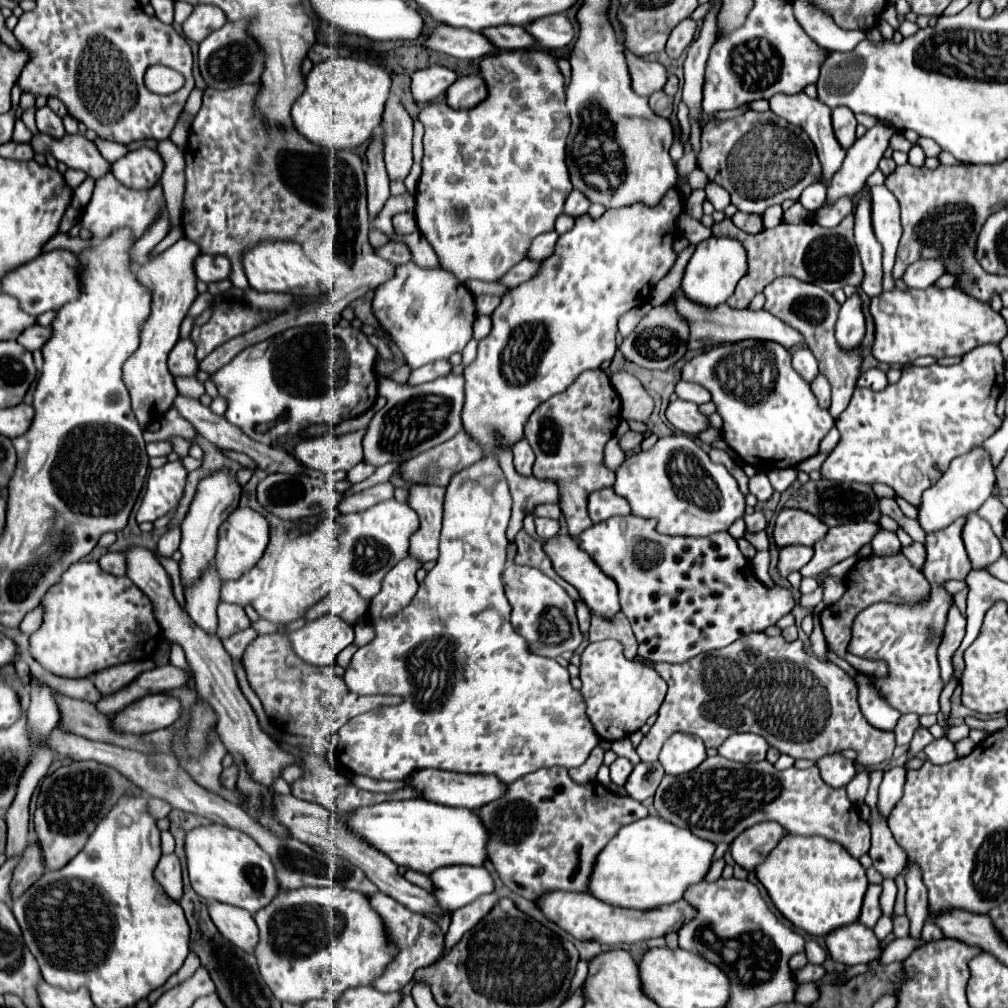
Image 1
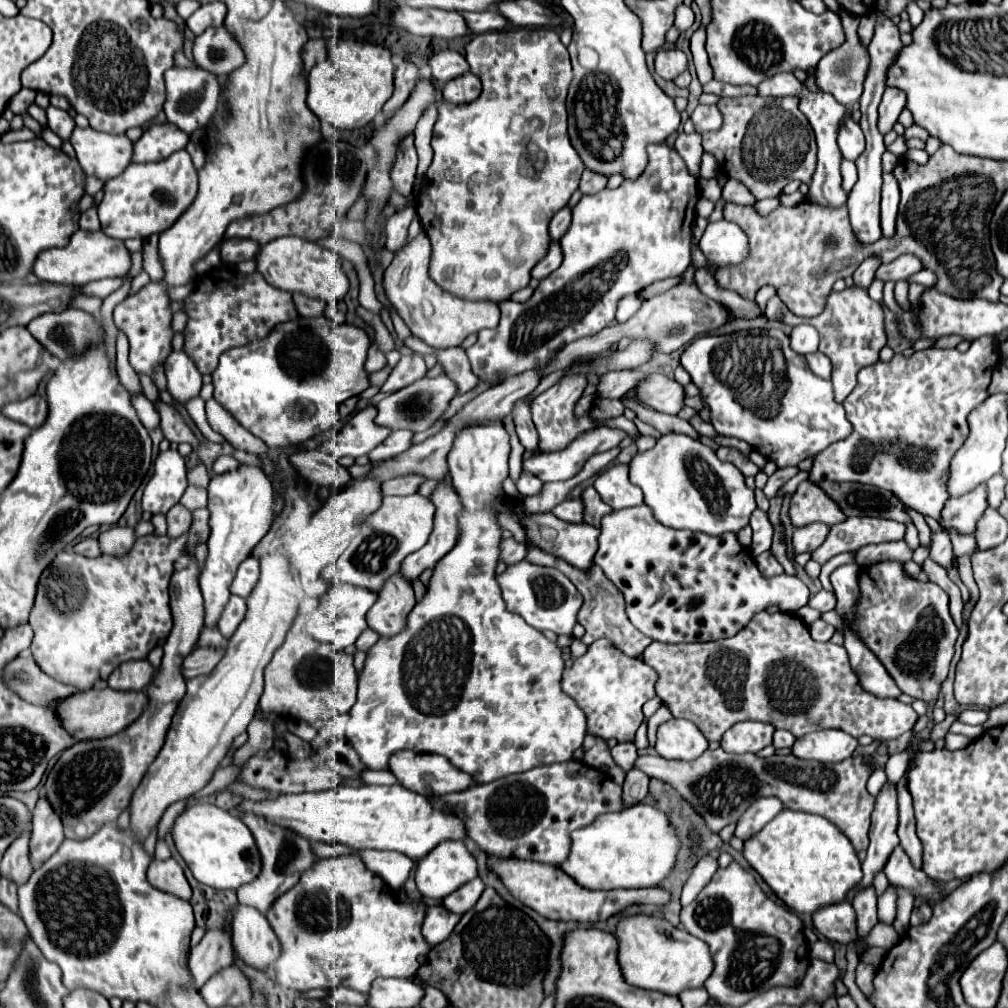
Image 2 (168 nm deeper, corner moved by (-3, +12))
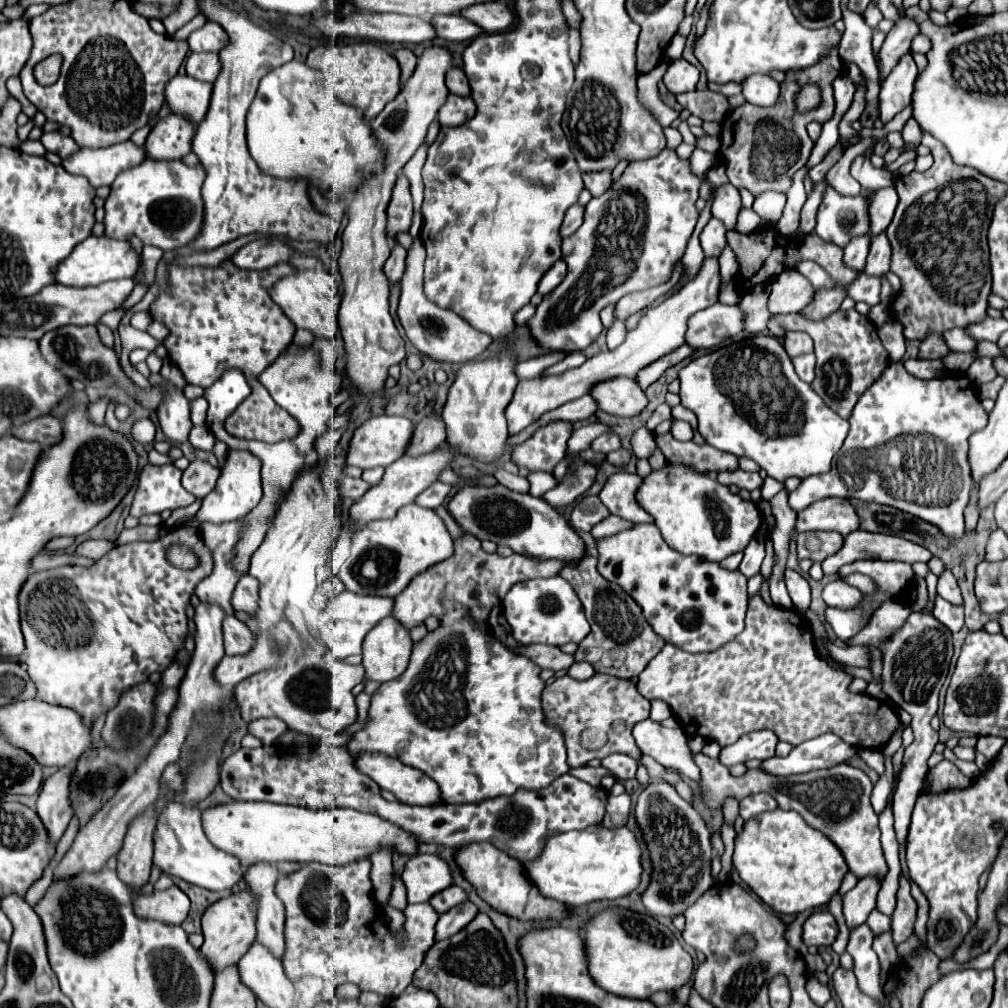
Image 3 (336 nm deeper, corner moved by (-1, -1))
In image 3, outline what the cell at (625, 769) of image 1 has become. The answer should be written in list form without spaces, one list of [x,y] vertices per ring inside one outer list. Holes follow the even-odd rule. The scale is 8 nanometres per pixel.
[[[611,753],[607,755],[605,759],[601,759],[601,765],[613,773],[613,777],[617,777],[617,781],[629,781],[629,779],[635,779],[635,771],[637,771],[637,761],[627,757],[627,755],[621,755],[621,753]]]

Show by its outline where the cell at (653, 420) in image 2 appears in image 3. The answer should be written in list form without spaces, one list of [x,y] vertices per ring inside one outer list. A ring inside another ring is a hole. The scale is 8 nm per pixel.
[[[671,433],[657,435],[659,449],[671,465],[685,465],[695,469],[697,473],[719,473],[719,471],[735,471],[737,457],[731,453],[723,453],[713,449],[711,445],[697,445],[693,441],[677,441]]]

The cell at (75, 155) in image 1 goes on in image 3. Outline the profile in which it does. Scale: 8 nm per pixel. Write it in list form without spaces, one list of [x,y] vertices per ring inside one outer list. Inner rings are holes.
[[[123,141],[105,149],[79,149],[71,157],[63,159],[61,165],[71,175],[83,175],[93,187],[111,185],[115,177],[139,165],[145,159],[145,149],[133,141]]]

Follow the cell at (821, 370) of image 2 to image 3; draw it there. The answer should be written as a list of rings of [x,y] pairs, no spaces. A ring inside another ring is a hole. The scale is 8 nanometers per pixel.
[[[805,353],[805,355],[793,357],[791,361],[793,361],[795,369],[797,369],[797,375],[799,375],[803,381],[811,383],[811,379],[813,379],[813,375],[815,375],[815,357],[813,357],[813,353]]]

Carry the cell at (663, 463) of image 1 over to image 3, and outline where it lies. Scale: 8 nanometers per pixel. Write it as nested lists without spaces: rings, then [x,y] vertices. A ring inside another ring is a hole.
[[[667,463],[665,469],[645,477],[637,491],[637,501],[653,515],[671,549],[683,555],[697,555],[705,561],[721,561],[743,551],[763,523],[761,511],[753,501],[743,501],[709,475],[699,475],[683,465]]]

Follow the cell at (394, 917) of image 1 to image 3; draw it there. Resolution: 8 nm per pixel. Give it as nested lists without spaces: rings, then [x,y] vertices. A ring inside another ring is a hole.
[[[463,901],[461,905],[449,909],[447,913],[443,913],[437,921],[437,935],[435,939],[441,941],[445,937],[451,937],[453,933],[457,933],[459,929],[463,929],[467,923],[471,923],[475,919],[475,915],[479,913],[477,905],[473,905],[471,901]]]

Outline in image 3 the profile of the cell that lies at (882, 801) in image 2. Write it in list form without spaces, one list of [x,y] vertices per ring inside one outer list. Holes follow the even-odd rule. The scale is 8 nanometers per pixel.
[[[871,877],[859,879],[859,883],[843,895],[843,915],[849,929],[863,925],[869,913],[875,909],[879,883]]]

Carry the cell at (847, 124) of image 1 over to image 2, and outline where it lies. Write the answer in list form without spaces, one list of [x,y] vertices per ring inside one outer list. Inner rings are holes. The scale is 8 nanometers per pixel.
[[[851,114],[845,116],[837,142],[839,142],[839,150],[843,152],[843,156],[847,160],[857,160],[861,156],[861,152],[865,148],[865,138],[863,138],[859,122],[855,122]]]

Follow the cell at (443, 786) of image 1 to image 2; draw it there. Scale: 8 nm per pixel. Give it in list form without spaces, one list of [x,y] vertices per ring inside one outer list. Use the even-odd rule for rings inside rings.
[[[403,750],[389,760],[389,770],[405,788],[415,792],[431,792],[433,796],[463,792],[475,786],[471,776],[455,768],[449,760],[445,760],[445,756],[439,754]]]

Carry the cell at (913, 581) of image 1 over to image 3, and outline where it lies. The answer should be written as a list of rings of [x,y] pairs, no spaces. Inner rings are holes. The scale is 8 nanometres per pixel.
[[[913,611],[905,627],[883,645],[883,681],[885,681],[883,691],[891,701],[895,701],[895,705],[899,705],[911,715],[911,729],[915,735],[915,741],[905,749],[901,777],[897,783],[897,791],[893,795],[895,833],[899,843],[905,843],[909,817],[915,799],[923,789],[925,773],[929,771],[927,759],[933,753],[933,747],[937,745],[937,731],[931,729],[929,721],[937,713],[937,699],[947,677],[951,657],[953,657],[953,643],[949,629],[945,629],[945,625],[941,625],[933,615],[923,615],[917,611]]]

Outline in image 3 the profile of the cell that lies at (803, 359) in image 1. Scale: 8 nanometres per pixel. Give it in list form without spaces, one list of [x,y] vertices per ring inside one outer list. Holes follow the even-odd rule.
[[[789,331],[783,337],[783,347],[789,353],[789,357],[797,357],[797,355],[813,351],[813,339],[801,331]]]

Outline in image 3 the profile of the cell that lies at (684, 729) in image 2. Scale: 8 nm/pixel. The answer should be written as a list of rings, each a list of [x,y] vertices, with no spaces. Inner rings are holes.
[[[643,719],[633,727],[633,737],[643,755],[653,757],[667,769],[675,769],[691,781],[699,781],[699,767],[693,763],[693,753],[681,727],[669,729],[653,719]]]

